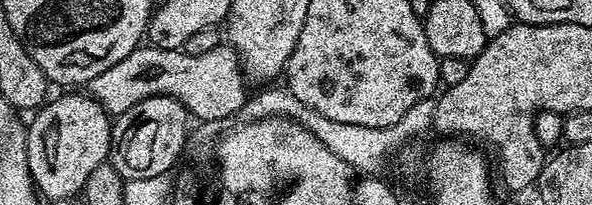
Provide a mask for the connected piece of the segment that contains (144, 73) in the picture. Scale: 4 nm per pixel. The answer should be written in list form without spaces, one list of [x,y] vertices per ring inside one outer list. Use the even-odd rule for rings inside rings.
[[[219,43],[217,48],[208,50],[208,54],[188,54],[181,50],[160,50],[153,46],[139,46],[128,54],[128,58],[120,58],[116,66],[108,66],[104,74],[96,74],[88,85],[88,94],[111,117],[118,117],[136,102],[144,102],[144,98],[153,96],[171,96],[179,100],[186,107],[187,113],[194,116],[198,122],[223,122],[229,116],[234,116],[243,111],[248,103],[248,81],[243,73],[242,64],[238,61],[238,55],[234,53],[229,43]]]

